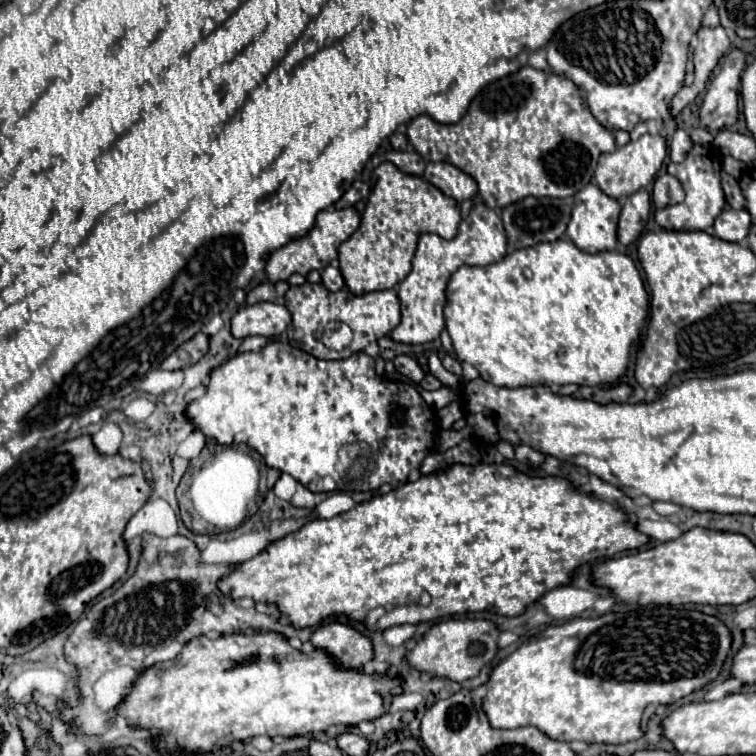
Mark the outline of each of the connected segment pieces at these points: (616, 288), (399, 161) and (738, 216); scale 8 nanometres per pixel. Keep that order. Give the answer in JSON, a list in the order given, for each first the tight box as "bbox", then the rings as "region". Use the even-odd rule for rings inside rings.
[{"bbox":[445,238,649,388],"region":[[[561,238],[557,242],[539,242],[531,248],[521,248],[509,252],[501,262],[489,266],[461,266],[449,280],[447,286],[447,306],[445,306],[445,322],[447,332],[453,340],[455,354],[461,362],[473,364],[481,378],[495,386],[505,388],[521,388],[521,386],[563,386],[563,384],[577,384],[577,386],[613,386],[625,372],[631,356],[631,344],[641,336],[643,326],[649,314],[649,294],[641,280],[641,274],[633,260],[621,252],[601,252],[601,254],[587,254],[579,250],[573,242]]]},{"bbox":[372,150,425,176],"region":[[[393,150],[393,152],[388,152],[387,155],[376,154],[372,157],[372,162],[375,167],[385,160],[393,162],[393,164],[395,164],[401,172],[405,172],[405,174],[421,176],[423,170],[425,170],[425,162],[423,162],[423,158],[421,158],[415,150],[405,150],[405,152]]]},{"bbox":[713,208,751,242],"region":[[[745,208],[741,210],[723,210],[715,218],[713,232],[717,238],[727,242],[743,242],[751,228],[751,216]]]}]

